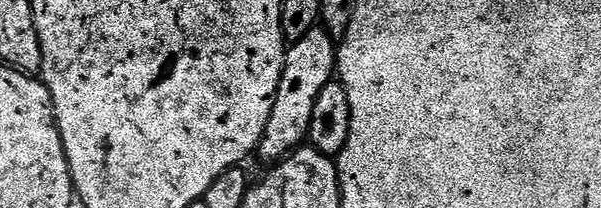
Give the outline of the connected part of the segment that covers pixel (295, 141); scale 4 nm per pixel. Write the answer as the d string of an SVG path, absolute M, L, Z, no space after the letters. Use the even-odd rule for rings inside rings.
M319 25L300 41L289 44L284 57L284 69L280 77L280 89L276 89L276 101L272 105L272 117L268 117L268 129L258 142L257 158L267 159L273 165L286 158L291 151L307 142L312 125L312 109L316 109L316 97L336 75L338 47L336 41Z

